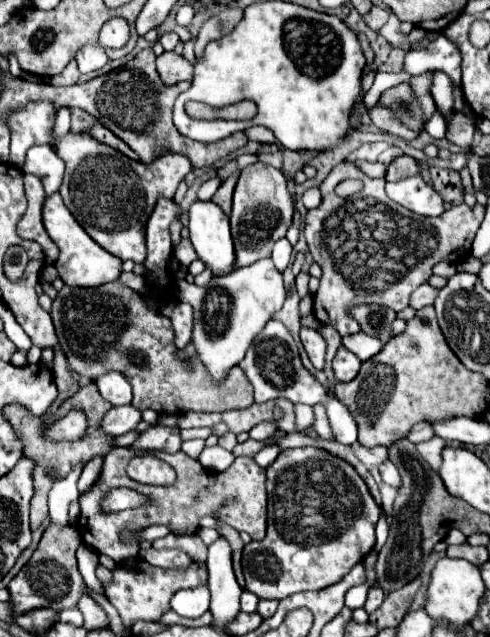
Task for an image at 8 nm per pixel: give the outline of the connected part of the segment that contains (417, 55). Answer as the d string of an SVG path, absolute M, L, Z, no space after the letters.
M433 40L423 50L409 50L405 54L403 70L411 76L419 76L421 72L429 70L443 70L453 84L453 112L461 112L465 116L473 116L467 110L463 92L461 92L461 52L449 40Z

